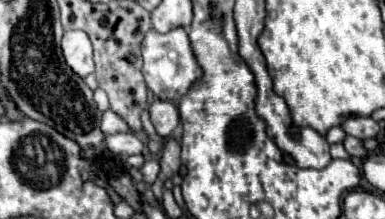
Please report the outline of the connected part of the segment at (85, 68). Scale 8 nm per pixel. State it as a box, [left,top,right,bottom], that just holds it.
[62,30,94,78]

